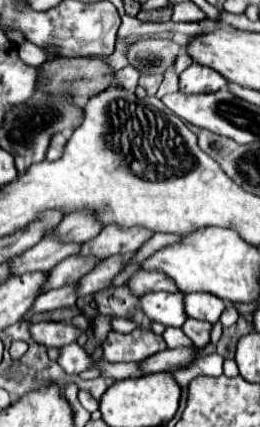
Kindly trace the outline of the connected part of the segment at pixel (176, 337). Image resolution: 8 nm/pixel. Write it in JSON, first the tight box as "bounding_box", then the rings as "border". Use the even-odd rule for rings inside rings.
{"bounding_box":[162,328,192,348],"border":[[[166,328],[166,332],[162,334],[164,336],[164,340],[166,340],[166,344],[168,344],[168,348],[178,348],[178,346],[190,346],[192,342],[184,336],[184,332],[180,330],[180,328]]]}

